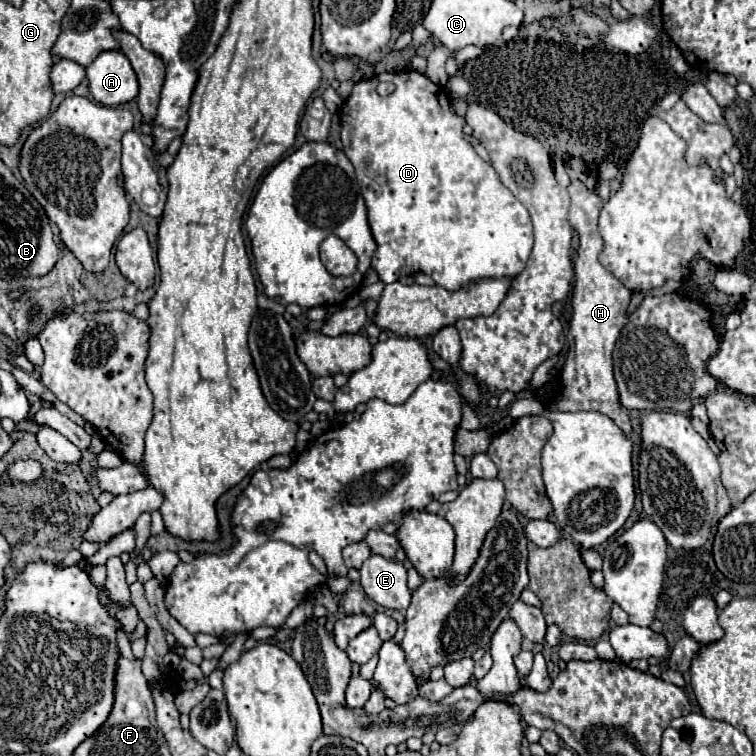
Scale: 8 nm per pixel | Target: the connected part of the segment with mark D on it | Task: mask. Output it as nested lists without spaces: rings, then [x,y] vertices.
[[[405,70],[387,72],[385,80],[395,82],[395,92],[387,98],[377,94],[379,78],[361,80],[353,86],[349,102],[341,108],[343,152],[355,166],[369,210],[369,226],[377,242],[371,266],[385,284],[415,272],[429,274],[445,290],[461,290],[469,282],[483,278],[517,276],[533,248],[533,224],[527,208],[503,186],[489,162],[477,156],[463,136],[465,120],[451,110],[449,96],[427,76]]]

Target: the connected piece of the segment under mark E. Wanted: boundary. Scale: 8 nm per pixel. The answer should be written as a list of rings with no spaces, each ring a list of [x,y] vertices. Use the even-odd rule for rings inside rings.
[[[371,554],[359,572],[361,586],[373,602],[391,610],[407,610],[411,590],[407,586],[407,568],[401,562]]]

